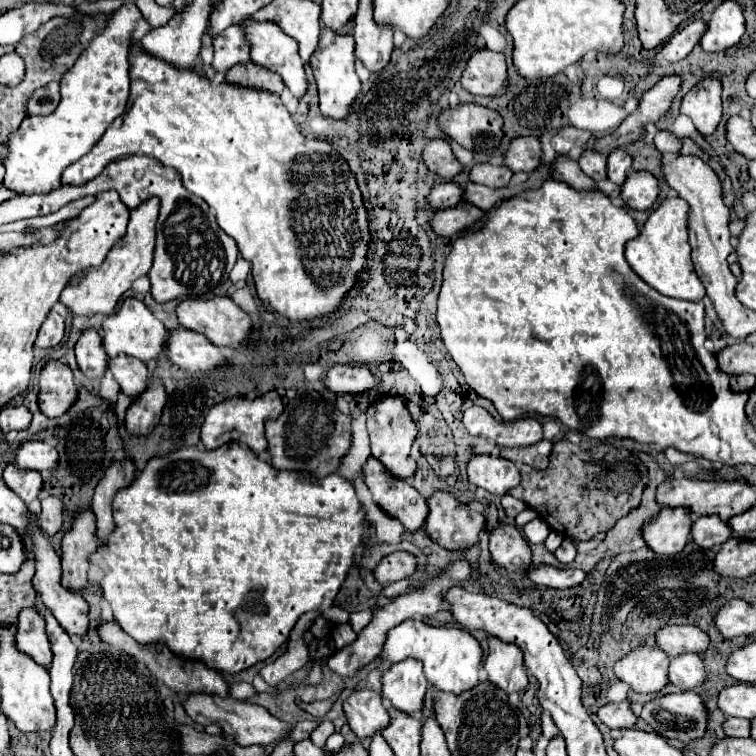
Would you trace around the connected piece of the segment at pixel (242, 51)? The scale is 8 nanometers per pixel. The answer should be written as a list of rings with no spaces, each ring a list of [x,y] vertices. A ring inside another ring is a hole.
[[[232,25],[224,29],[214,39],[214,71],[228,71],[232,65],[248,61],[248,41],[244,39],[244,33],[238,25]]]

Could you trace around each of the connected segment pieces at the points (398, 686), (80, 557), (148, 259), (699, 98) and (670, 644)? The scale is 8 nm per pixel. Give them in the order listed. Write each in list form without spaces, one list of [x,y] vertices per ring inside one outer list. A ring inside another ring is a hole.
[[[404,659],[400,663],[394,663],[382,673],[384,699],[388,699],[388,703],[408,715],[422,709],[426,685],[428,681],[422,673],[420,661],[416,659]]]
[[[88,509],[80,511],[72,527],[62,537],[62,583],[82,591],[88,583],[88,555],[98,547],[96,515]]]
[[[150,197],[146,199],[142,205],[138,205],[136,209],[130,209],[130,223],[128,223],[128,229],[126,229],[126,235],[120,243],[116,243],[106,261],[98,267],[88,267],[84,269],[80,275],[72,277],[66,285],[66,289],[62,291],[60,295],[60,301],[76,315],[92,315],[92,313],[112,313],[118,299],[132,287],[132,283],[140,277],[140,275],[146,275],[152,267],[152,261],[154,261],[154,243],[156,243],[156,219],[158,219],[158,209],[160,209],[160,199],[158,197]]]
[[[706,77],[698,87],[694,87],[684,99],[680,113],[690,117],[700,135],[708,137],[716,131],[716,125],[722,117],[722,101],[720,101],[722,85],[718,77]]]
[[[666,625],[656,631],[656,645],[670,657],[680,653],[702,653],[710,639],[696,625]]]

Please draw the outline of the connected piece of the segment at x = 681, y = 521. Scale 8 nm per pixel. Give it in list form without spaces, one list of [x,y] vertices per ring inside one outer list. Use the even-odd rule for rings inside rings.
[[[664,507],[644,525],[644,539],[656,553],[672,555],[688,543],[692,523],[692,511],[686,507]]]

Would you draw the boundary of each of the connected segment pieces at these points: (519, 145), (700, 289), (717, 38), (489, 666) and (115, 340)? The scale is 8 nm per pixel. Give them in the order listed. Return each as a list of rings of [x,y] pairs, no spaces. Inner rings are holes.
[[[516,137],[504,153],[504,165],[512,171],[534,171],[540,165],[542,149],[538,137]]]
[[[682,197],[662,199],[662,203],[650,213],[640,235],[626,243],[626,261],[658,293],[674,299],[700,301],[706,295],[706,291],[692,267],[686,215],[688,215],[688,203]]]
[[[736,1],[720,3],[710,19],[706,19],[706,31],[700,39],[700,47],[708,53],[734,47],[744,35],[744,15]]]
[[[488,635],[488,645],[490,645],[490,653],[484,661],[488,679],[508,693],[524,689],[528,679],[526,679],[520,647],[514,643],[504,643],[494,635]]]
[[[128,297],[122,301],[116,313],[104,319],[102,337],[104,337],[104,349],[110,357],[116,357],[118,353],[126,353],[140,361],[150,361],[150,359],[158,359],[158,355],[162,353],[162,347],[168,339],[168,329],[160,319],[156,319],[156,315],[142,301],[138,301],[136,297]]]

